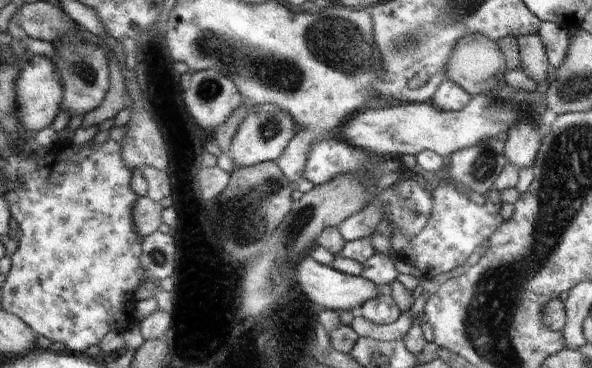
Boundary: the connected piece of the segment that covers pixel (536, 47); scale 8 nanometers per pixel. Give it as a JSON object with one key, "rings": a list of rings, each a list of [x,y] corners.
{"rings":[[[534,34],[519,36],[517,39],[521,54],[520,66],[541,87],[543,80],[550,73],[550,66],[544,45],[539,38],[538,35]]]}

